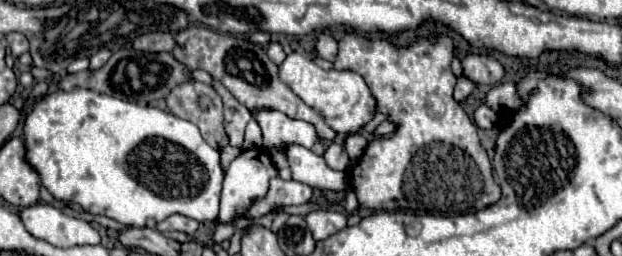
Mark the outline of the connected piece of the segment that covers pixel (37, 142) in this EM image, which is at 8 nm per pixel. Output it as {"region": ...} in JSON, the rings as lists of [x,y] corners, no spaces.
{"region":[[[73,88],[71,92],[57,90],[57,92],[51,92],[51,94],[47,94],[47,96],[43,96],[43,98],[39,98],[35,102],[33,110],[25,118],[23,140],[25,140],[25,160],[27,160],[27,164],[39,174],[41,184],[51,192],[51,196],[55,200],[75,202],[89,214],[107,216],[107,218],[113,218],[113,220],[117,220],[121,224],[127,224],[127,226],[149,226],[149,228],[155,228],[157,222],[163,222],[171,214],[183,214],[183,216],[193,218],[197,222],[213,222],[213,220],[217,220],[221,182],[223,182],[223,176],[225,176],[219,152],[215,148],[211,148],[201,138],[201,132],[197,130],[197,126],[193,122],[177,118],[171,112],[165,112],[165,110],[159,110],[159,108],[151,108],[151,106],[139,106],[135,102],[119,100],[119,98],[113,98],[113,96],[107,96],[107,94],[97,94],[97,92],[85,90],[85,88]]]}

